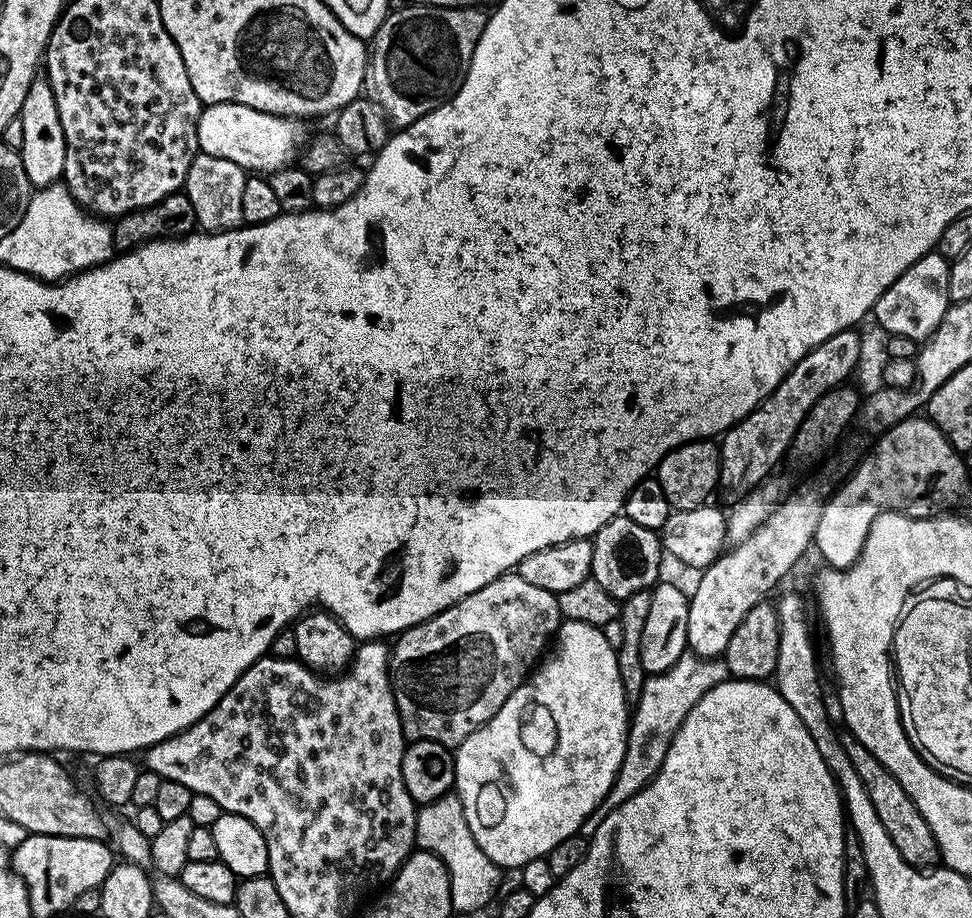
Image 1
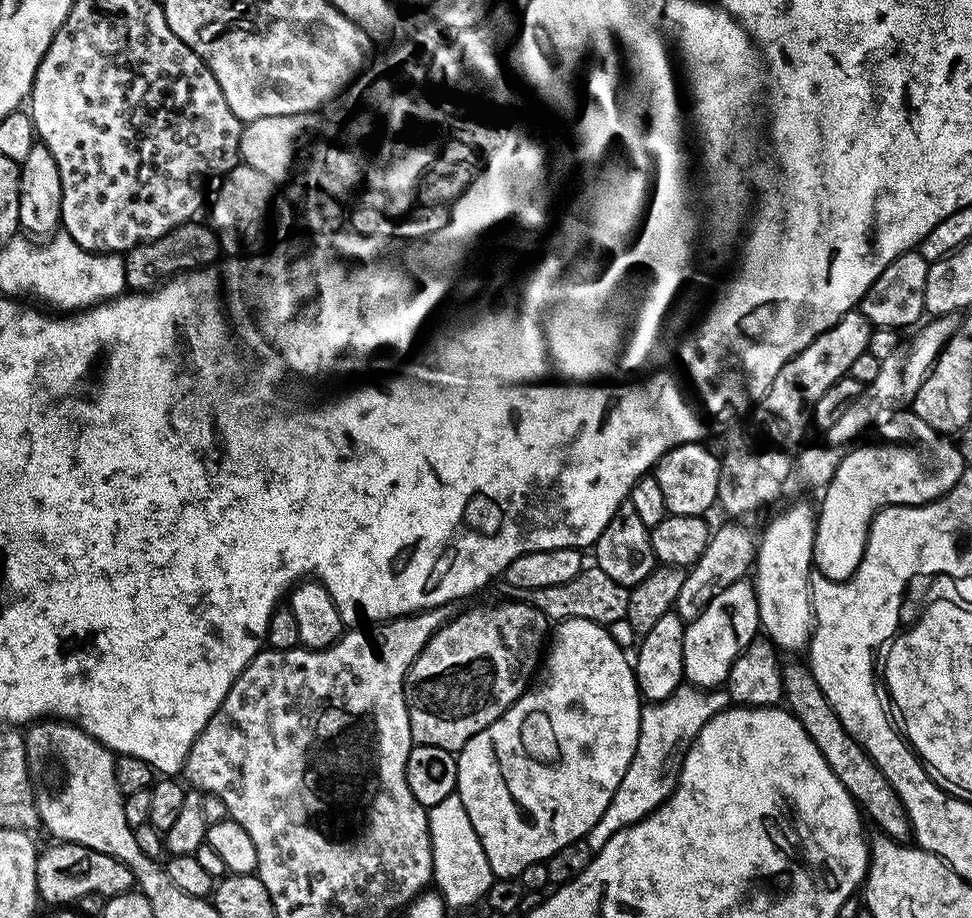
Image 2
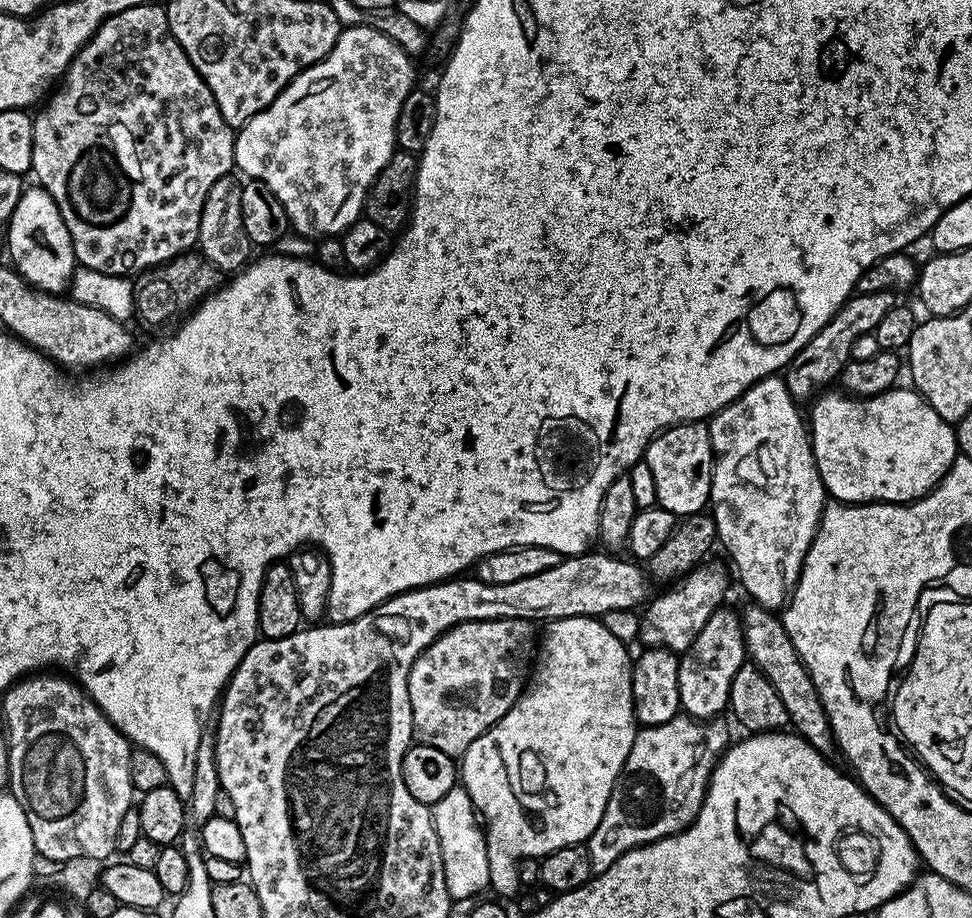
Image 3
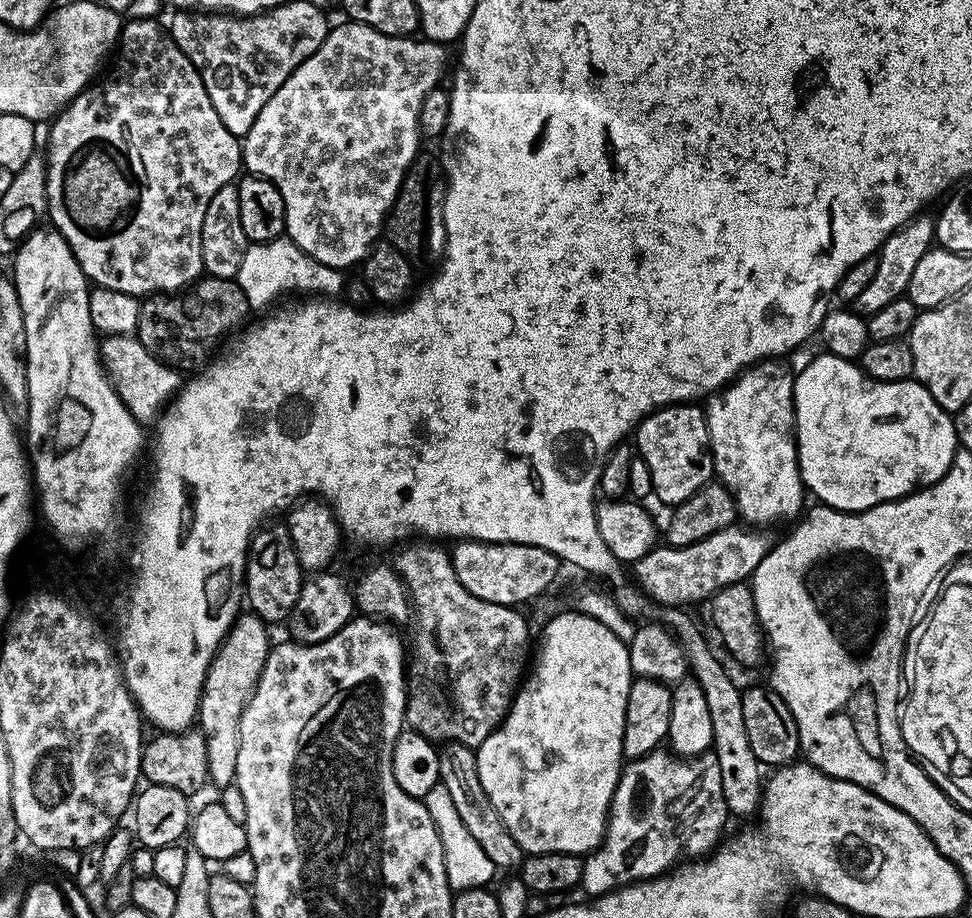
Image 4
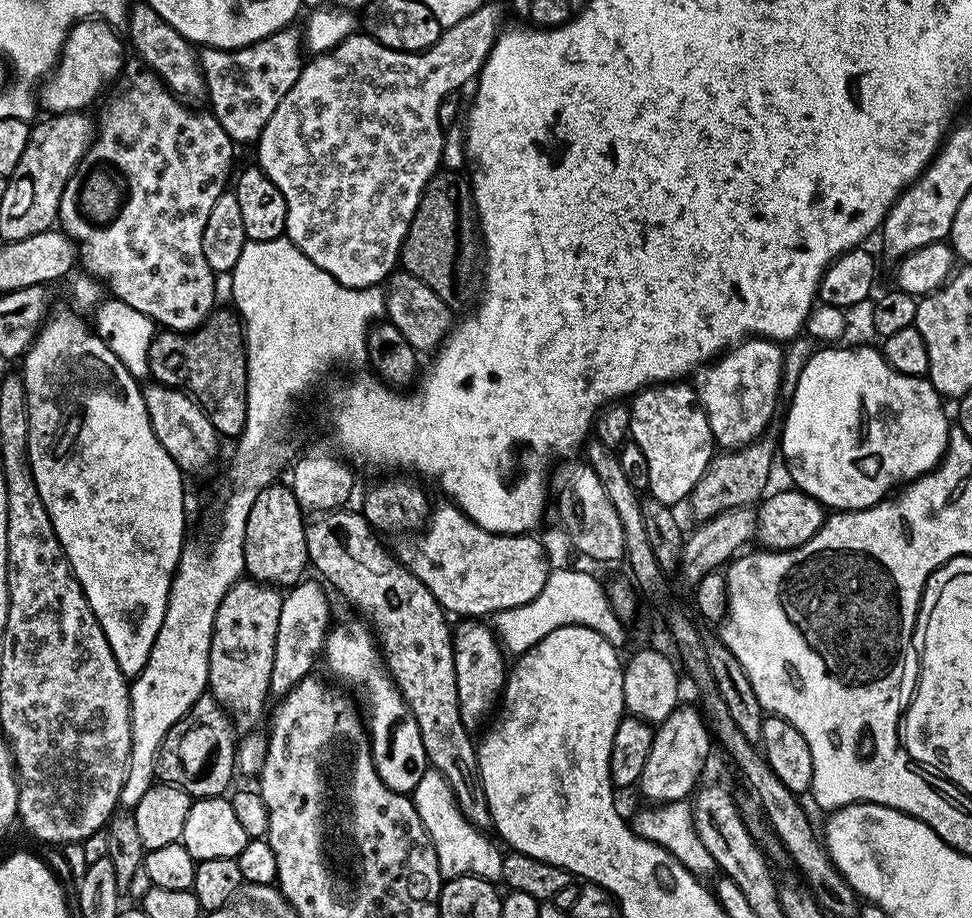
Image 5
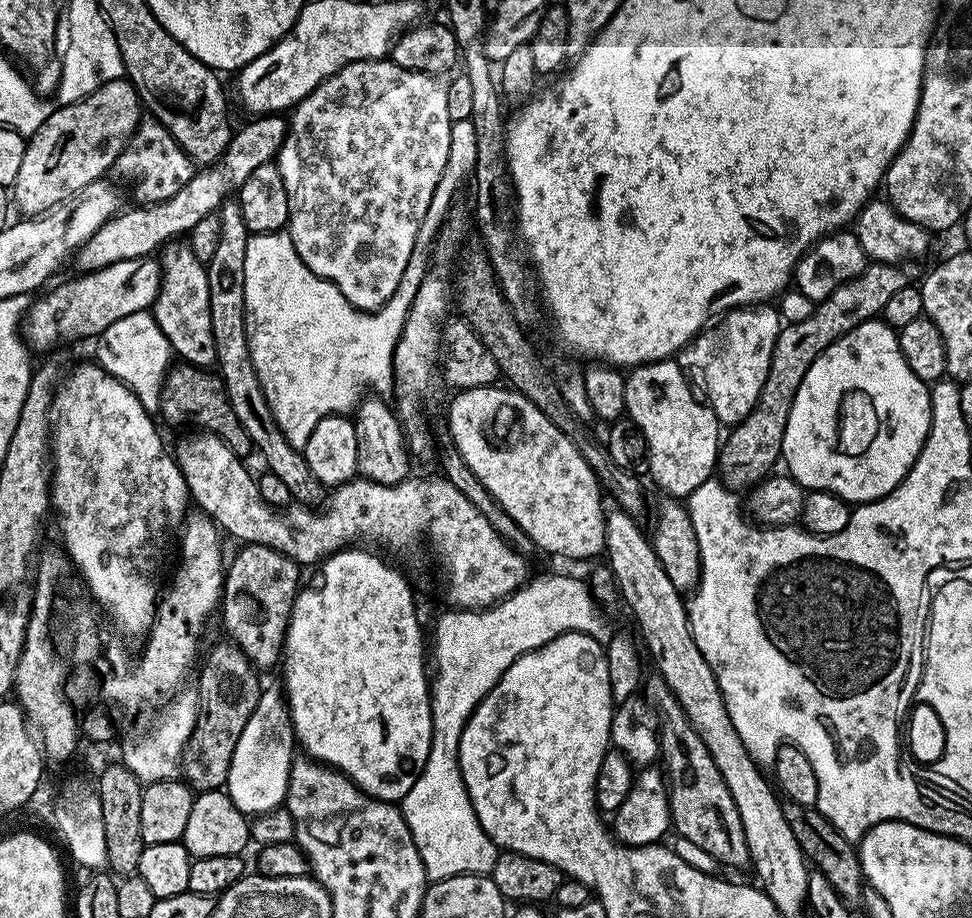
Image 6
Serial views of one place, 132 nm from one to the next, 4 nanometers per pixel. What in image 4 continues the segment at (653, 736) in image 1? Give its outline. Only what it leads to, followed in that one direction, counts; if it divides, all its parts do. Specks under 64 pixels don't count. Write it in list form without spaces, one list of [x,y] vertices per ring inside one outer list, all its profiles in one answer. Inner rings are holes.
[[[657,750],[640,756],[636,760],[628,760],[623,765],[620,773],[620,781],[616,784],[616,789],[612,795],[612,805],[608,808],[608,825],[604,831],[604,840],[600,847],[594,852],[589,852],[584,856],[584,869],[580,879],[580,888],[588,891],[589,897],[595,898],[604,896],[607,892],[612,892],[625,884],[635,884],[638,878],[651,878],[662,876],[665,872],[672,871],[681,862],[691,862],[697,858],[704,858],[709,855],[721,843],[722,835],[720,831],[724,828],[724,823],[730,820],[730,813],[726,806],[726,798],[722,794],[722,770],[718,770],[718,758],[716,753],[709,750],[700,756],[683,757],[673,754],[668,750]]]

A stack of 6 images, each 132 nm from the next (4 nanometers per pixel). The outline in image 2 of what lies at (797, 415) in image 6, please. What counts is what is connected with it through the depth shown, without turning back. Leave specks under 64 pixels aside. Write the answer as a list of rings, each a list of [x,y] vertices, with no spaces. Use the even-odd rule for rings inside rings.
[[[912,410],[897,411],[879,425],[878,433],[880,432],[881,438],[884,439],[881,444],[861,443],[845,451],[839,466],[836,467],[834,478],[823,489],[824,501],[821,502],[820,508],[818,504],[816,516],[812,562],[818,569],[819,575],[828,580],[849,580],[856,573],[868,541],[868,528],[881,508],[898,504],[922,504],[929,500],[936,500],[950,487],[948,468],[944,465],[944,448],[936,444],[942,440],[941,432],[933,424],[929,424],[923,416],[915,411],[912,411],[913,413],[908,411]]]

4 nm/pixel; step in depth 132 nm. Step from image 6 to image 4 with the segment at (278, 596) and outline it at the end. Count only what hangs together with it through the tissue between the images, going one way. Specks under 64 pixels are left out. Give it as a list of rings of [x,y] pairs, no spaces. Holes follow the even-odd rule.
[[[251,614],[237,616],[228,637],[220,643],[216,656],[210,662],[204,679],[204,689],[200,695],[198,730],[206,738],[208,779],[211,787],[216,787],[216,790],[232,786],[236,778],[240,715],[244,704],[250,702],[258,686],[262,666],[266,666],[268,651],[273,646],[273,637],[268,637],[268,632],[270,632],[269,625],[259,620],[257,616]]]

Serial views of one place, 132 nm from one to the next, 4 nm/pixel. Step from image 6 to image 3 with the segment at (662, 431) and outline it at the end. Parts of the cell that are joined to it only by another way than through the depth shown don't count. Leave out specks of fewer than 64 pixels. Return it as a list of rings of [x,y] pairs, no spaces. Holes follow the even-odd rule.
[[[704,422],[691,424],[675,424],[672,428],[665,428],[648,443],[645,450],[643,463],[650,466],[650,474],[654,474],[654,490],[656,503],[659,507],[670,510],[677,518],[694,516],[703,513],[709,507],[712,498],[712,434],[709,425]]]

